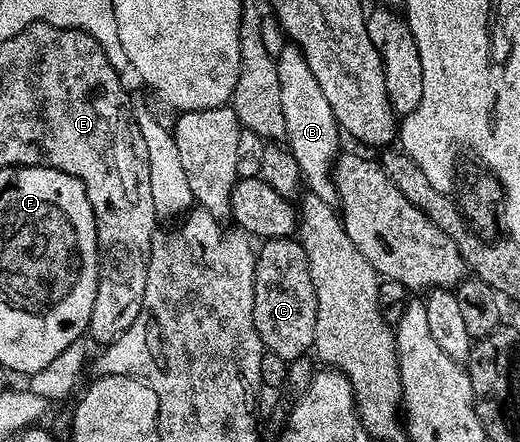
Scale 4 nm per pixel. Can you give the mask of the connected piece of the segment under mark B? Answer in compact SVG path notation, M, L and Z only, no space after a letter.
M287 43L277 58L277 79L281 82L281 112L285 115L285 131L287 132L285 144L297 161L297 167L300 168L300 175L306 188L321 199L325 199L325 203L335 205L337 198L333 170L335 159L341 152L341 146L339 146L341 130L333 115L333 107L329 107L321 87L317 87L317 78L313 76L313 71L309 71L309 63L305 63L305 55L296 45Z

